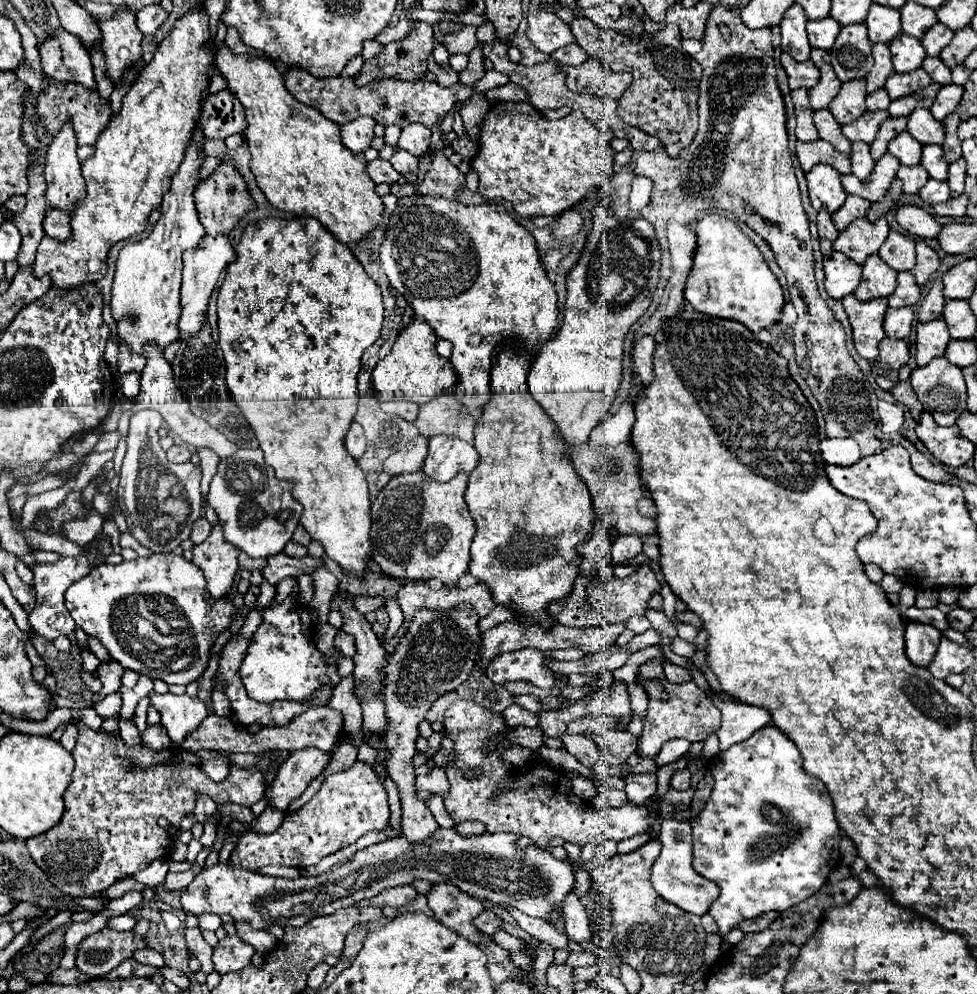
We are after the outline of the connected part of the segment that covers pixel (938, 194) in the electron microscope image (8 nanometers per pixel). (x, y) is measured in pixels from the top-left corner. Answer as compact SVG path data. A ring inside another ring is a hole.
M928 179L928 183L920 189L918 193L922 197L922 201L934 205L934 203L944 203L950 199L950 189L946 181L936 181L936 179Z

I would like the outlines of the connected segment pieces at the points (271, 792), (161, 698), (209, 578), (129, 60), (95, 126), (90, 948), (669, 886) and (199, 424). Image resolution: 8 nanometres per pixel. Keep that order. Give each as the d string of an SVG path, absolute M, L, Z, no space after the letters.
M312 747L290 753L290 757L282 763L276 779L272 781L266 793L270 805L274 805L280 811L286 811L290 801L304 793L308 783L326 769L330 759L332 755L328 751Z
M148 693L150 707L158 709L162 715L162 725L168 731L168 737L176 743L184 741L190 729L196 729L200 721L206 717L206 705L200 699L192 699L188 695L172 695L172 693Z
M220 523L214 525L214 531L204 543L194 545L192 553L192 561L204 571L210 599L222 599L230 595L234 575L238 571L238 549L224 539Z
M118 13L112 21L100 23L100 47L106 59L106 77L118 87L124 73L142 57L142 33L136 29L134 13Z
M48 77L46 89L42 89L36 97L36 113L40 117L40 123L44 125L46 133L50 137L56 137L58 131L66 125L72 123L74 135L78 139L78 147L82 145L94 145L98 135L106 129L110 121L110 105L98 97L98 91L88 91L80 83L60 83Z
M104 927L78 945L76 967L88 977L102 977L142 947L146 947L144 939L136 937L132 931L120 933Z
M664 819L662 829L660 829L660 843L662 843L662 853L652 867L652 885L656 893L664 897L668 903L674 903L688 913L704 915L710 909L712 901L718 897L718 885L698 875L692 867L692 827L690 823Z
M148 345L148 363L140 375L140 393L134 399L134 409L154 409L162 415L166 427L170 429L170 433L174 437L178 437L180 441L192 445L192 447L210 447L212 451L216 451L220 457L228 457L236 451L236 445L232 441L228 441L218 429L214 429L210 423L206 423L204 419L196 417L190 411L188 401L184 399L184 395L180 393L180 389L174 383L174 375L172 375L172 367L166 363L162 353L156 353L156 349L152 349L152 345Z

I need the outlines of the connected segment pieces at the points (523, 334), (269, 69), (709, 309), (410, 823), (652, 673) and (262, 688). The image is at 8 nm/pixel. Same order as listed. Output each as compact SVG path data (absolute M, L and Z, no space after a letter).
M422 195L402 197L398 201L398 209L390 217L388 239L382 243L380 261L390 287L404 295L416 315L432 327L436 337L452 343L450 363L462 389L460 403L474 419L482 415L484 405L490 401L494 349L500 347L504 339L518 339L524 343L526 351L536 355L544 335L554 335L558 329L558 299L554 285L540 263L536 241L506 213L502 205L466 207L450 199L432 199Z
M222 45L216 49L216 67L246 109L248 127L244 137L252 153L252 173L266 199L284 213L316 217L348 247L370 239L382 221L384 203L376 195L376 183L366 171L366 157L342 145L340 125L296 101L284 87L282 73L274 63L254 55L234 55Z
M708 215L698 221L696 237L698 247L694 265L684 289L688 303L696 311L722 319L736 319L754 333L776 325L784 309L784 291L758 247L740 231L740 227L726 217Z
M464 605L464 609L458 609L456 613L420 611L412 621L410 631L396 647L396 653L390 657L388 667L384 669L386 673L384 703L390 723L382 739L364 737L364 741L374 749L390 751L386 769L390 779L398 785L398 793L400 793L402 829L404 829L402 835L412 843L422 843L430 839L440 827L434 815L424 805L424 801L416 797L416 789L414 789L416 775L414 775L414 767L410 765L410 759L416 753L414 741L420 735L418 723L424 719L424 713L430 709L436 697L456 689L468 677L468 673L476 665L478 647L480 647L480 629L478 629L476 613L470 609L470 605Z
M650 659L644 665L640 665L640 675L652 679L658 677L664 681L664 687L668 689L670 701L660 703L660 701L648 701L648 711L646 711L646 721L644 721L644 731L640 737L640 745L638 745L638 753L646 759L654 759L662 745L676 739L676 737L684 737L688 741L704 741L710 733L716 733L720 729L720 711L712 705L712 701L708 701L708 697L704 695L704 691L700 691L700 687L690 681L690 683L670 683L664 679L664 671L662 671L662 663L658 659Z
M290 597L280 605L270 603L262 611L264 623L258 627L252 639L252 645L248 647L246 659L242 661L242 667L240 667L240 673L242 673L240 677L248 691L248 697L256 701L262 701L262 703L270 703L274 699L302 701L302 699L310 699L312 693L324 683L334 687L340 681L338 671L328 667L324 655L316 649L316 645L300 633L300 621L296 613L292 613L296 603L298 599Z

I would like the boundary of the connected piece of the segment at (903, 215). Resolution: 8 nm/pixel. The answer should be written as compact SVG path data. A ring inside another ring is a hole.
M904 205L896 211L898 225L908 231L910 235L916 235L920 239L936 237L940 233L940 223L922 207L916 205Z

